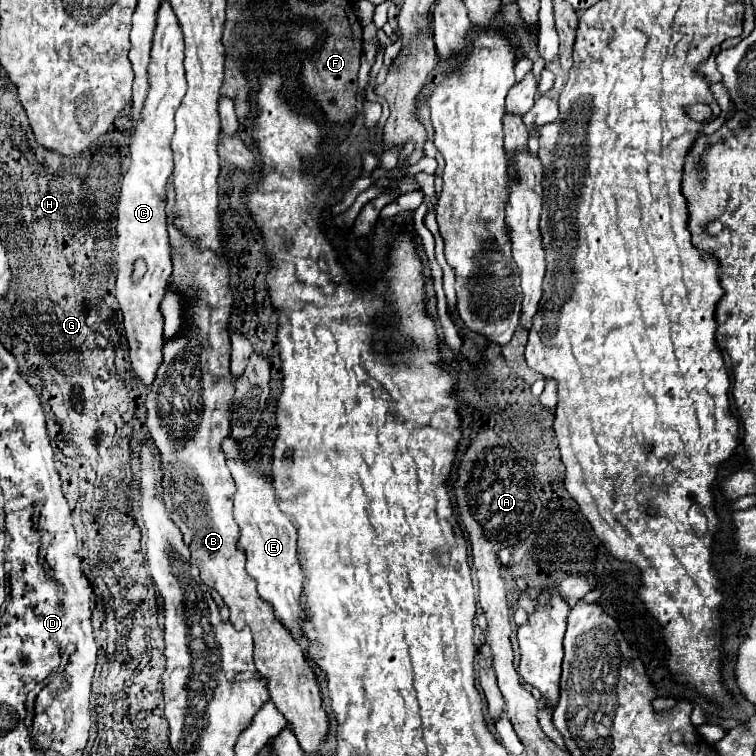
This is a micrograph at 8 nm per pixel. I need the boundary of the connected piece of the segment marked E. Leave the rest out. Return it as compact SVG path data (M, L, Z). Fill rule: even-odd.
M231 437L223 441L223 453L227 457L227 467L235 479L237 491L233 495L233 515L241 529L241 547L247 555L247 573L257 581L257 593L263 601L271 603L275 617L283 623L283 627L295 637L305 639L301 625L305 623L305 611L301 601L301 587L303 587L303 571L297 559L297 529L287 519L287 515L277 507L275 491L271 481L257 471L257 467L247 465L245 457L241 455L239 443Z

